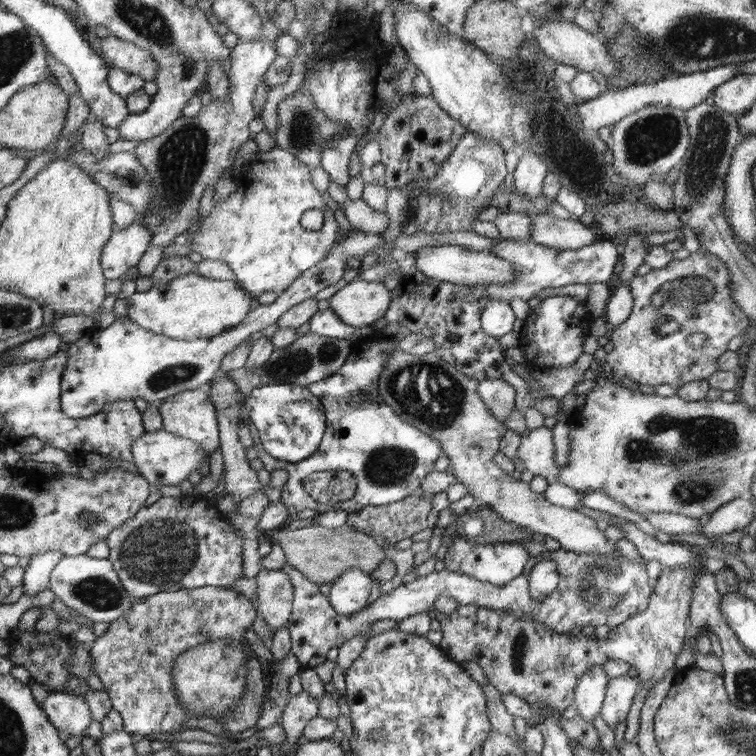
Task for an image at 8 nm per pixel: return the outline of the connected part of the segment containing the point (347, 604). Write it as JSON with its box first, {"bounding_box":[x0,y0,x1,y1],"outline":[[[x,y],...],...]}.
{"bounding_box":[330,569,374,615],"outline":[[[350,569],[330,583],[330,605],[341,614],[352,615],[368,606],[374,579],[361,569]]]}

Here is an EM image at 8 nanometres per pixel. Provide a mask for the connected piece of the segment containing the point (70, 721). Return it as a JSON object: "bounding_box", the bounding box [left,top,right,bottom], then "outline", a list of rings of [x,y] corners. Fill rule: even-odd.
{"bounding_box":[42,692,93,741],"outline":[[[69,692],[49,693],[42,702],[42,708],[49,720],[73,741],[83,738],[84,731],[93,721],[89,703]]]}

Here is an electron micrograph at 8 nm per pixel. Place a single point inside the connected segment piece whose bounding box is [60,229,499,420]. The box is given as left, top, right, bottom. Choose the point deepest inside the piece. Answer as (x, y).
(125, 361)

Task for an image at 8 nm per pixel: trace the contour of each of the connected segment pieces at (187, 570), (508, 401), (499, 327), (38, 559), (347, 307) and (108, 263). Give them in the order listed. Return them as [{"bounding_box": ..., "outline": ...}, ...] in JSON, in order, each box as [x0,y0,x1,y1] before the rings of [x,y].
[{"bounding_box":[105,496,242,600],"outline":[[[162,496],[155,504],[142,508],[105,542],[110,547],[108,560],[113,564],[126,593],[135,600],[148,598],[160,592],[184,589],[231,588],[242,576],[242,536],[237,530],[232,529],[226,515],[217,509],[215,501],[209,496]]]},{"bounding_box":[477,379,517,422],"outline":[[[502,379],[479,381],[477,393],[496,420],[505,422],[515,408],[517,392]]]},{"bounding_box":[481,299,516,338],"outline":[[[489,299],[481,313],[481,327],[486,334],[500,338],[512,332],[516,318],[510,308],[510,303],[504,300]]]},{"bounding_box":[23,551,63,597],"outline":[[[48,551],[30,557],[23,574],[23,595],[34,597],[38,592],[48,588],[51,572],[63,558],[63,554],[58,551]]]},{"bounding_box":[329,278,393,328],"outline":[[[354,278],[353,281],[344,282],[344,285],[337,293],[334,293],[329,299],[329,309],[332,310],[342,322],[353,326],[354,328],[371,328],[372,324],[384,317],[389,310],[393,295],[388,287],[382,282],[366,282],[360,278]]]},{"bounding_box":[102,217,151,280],"outline":[[[139,217],[128,228],[114,232],[102,251],[102,269],[110,280],[135,272],[144,251],[151,245],[150,231]]]}]

